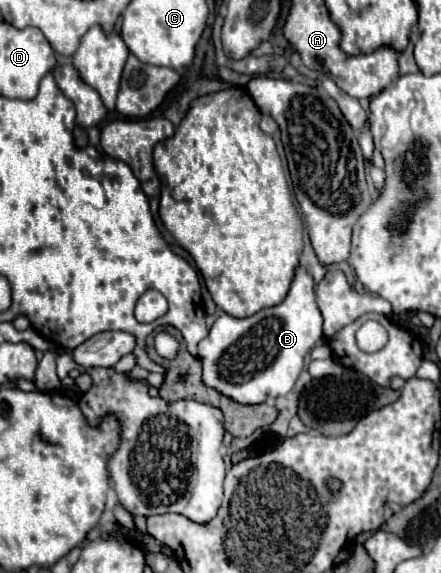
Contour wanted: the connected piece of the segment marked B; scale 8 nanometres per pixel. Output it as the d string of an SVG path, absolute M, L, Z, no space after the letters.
M298 267L292 287L280 305L244 319L220 313L208 337L198 345L204 385L224 393L224 397L232 397L240 405L258 405L286 395L294 387L306 355L322 339L322 315L312 287L306 267Z

